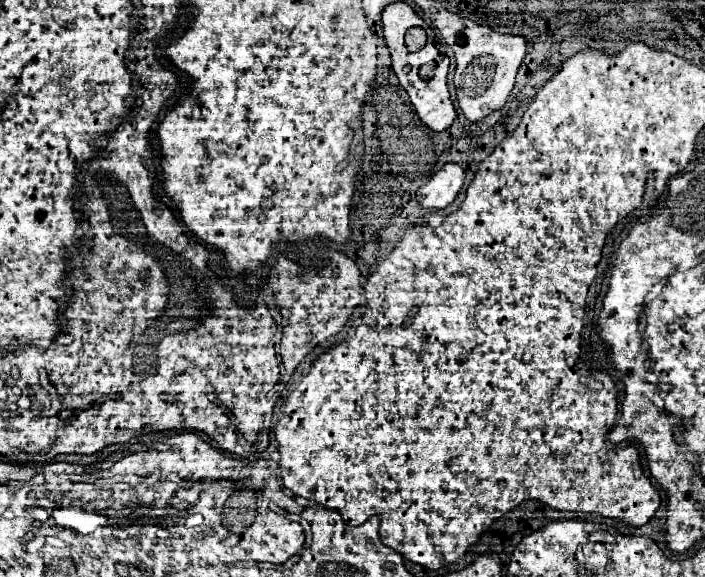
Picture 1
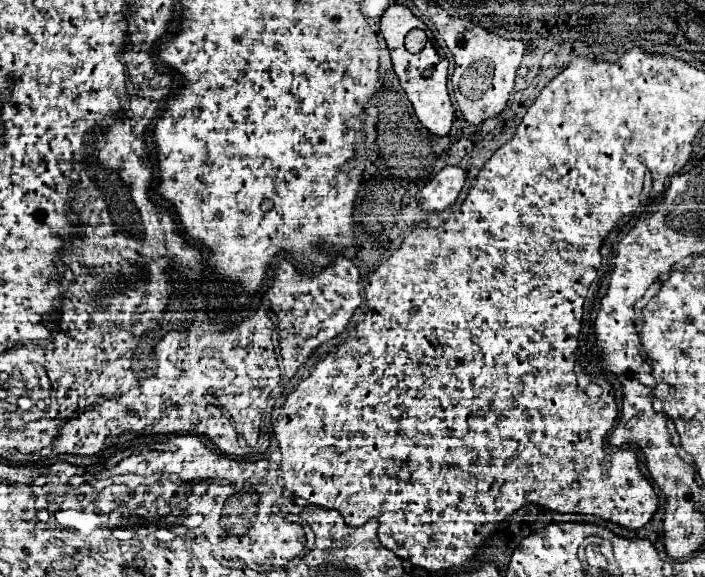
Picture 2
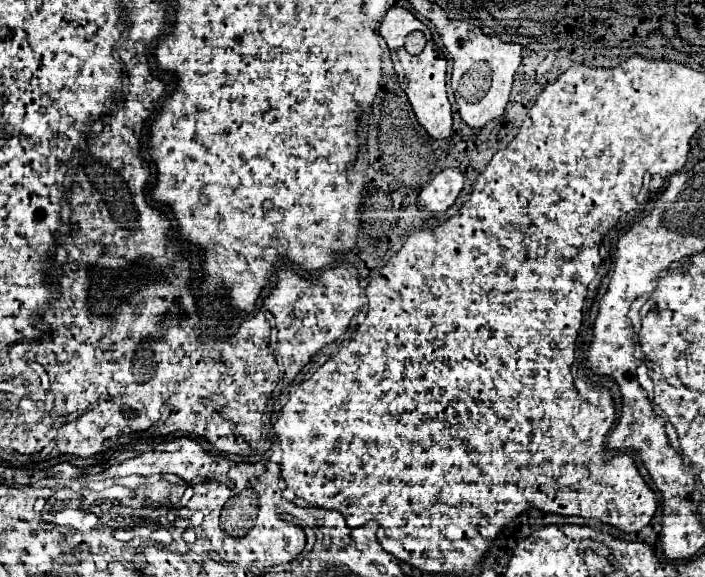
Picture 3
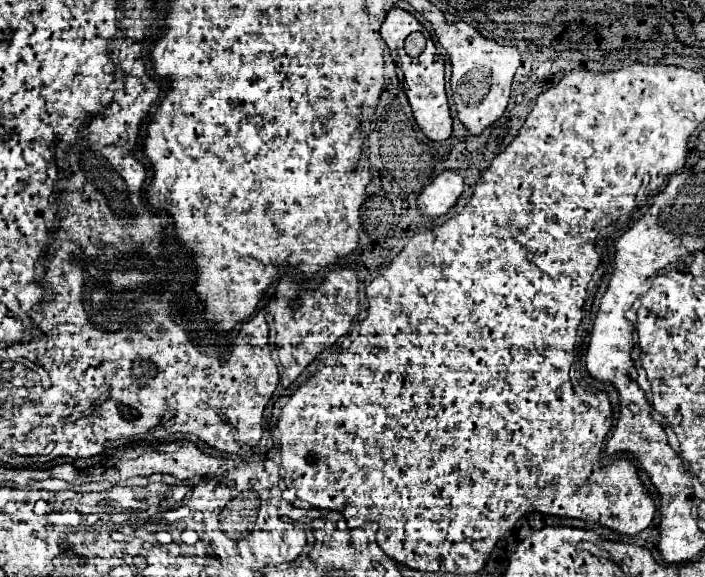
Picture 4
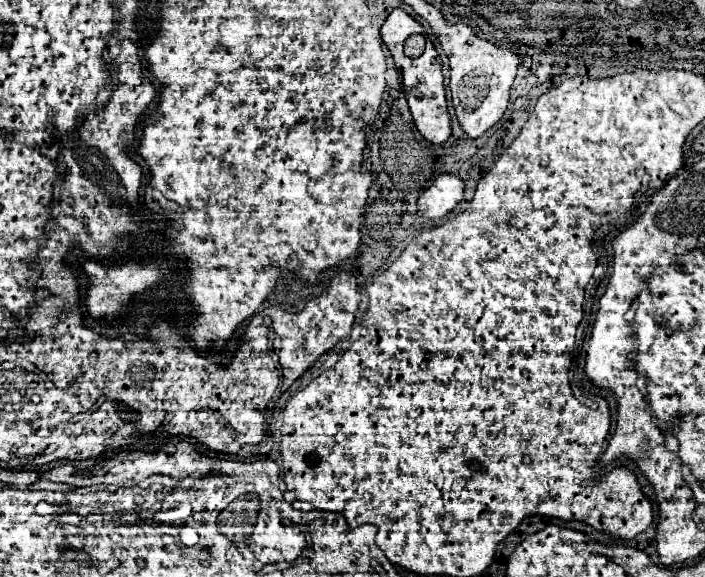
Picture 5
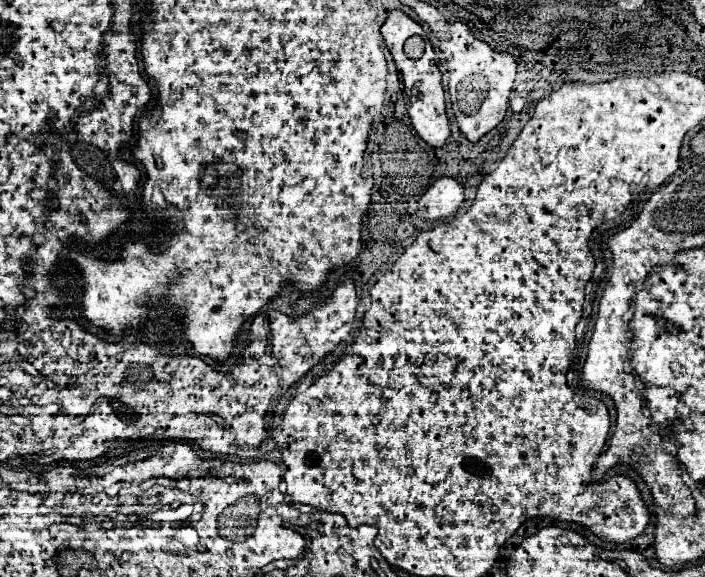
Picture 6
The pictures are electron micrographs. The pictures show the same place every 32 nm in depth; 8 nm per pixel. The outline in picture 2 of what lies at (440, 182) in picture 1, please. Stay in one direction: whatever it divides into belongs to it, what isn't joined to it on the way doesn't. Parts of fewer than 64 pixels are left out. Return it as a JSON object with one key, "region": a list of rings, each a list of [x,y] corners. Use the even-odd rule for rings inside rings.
{"region":[[[446,166],[426,186],[418,190],[416,200],[422,210],[440,212],[458,198],[462,186],[464,186],[464,170],[458,166]]]}

